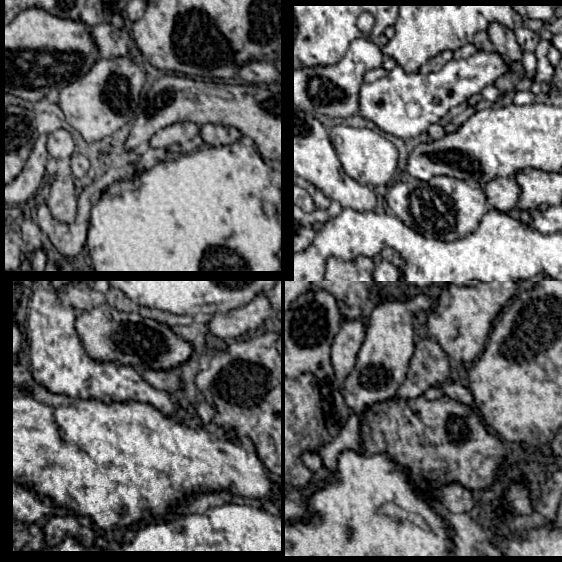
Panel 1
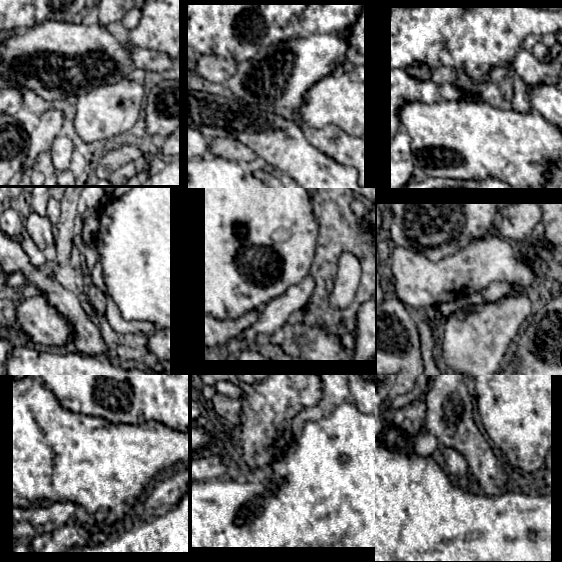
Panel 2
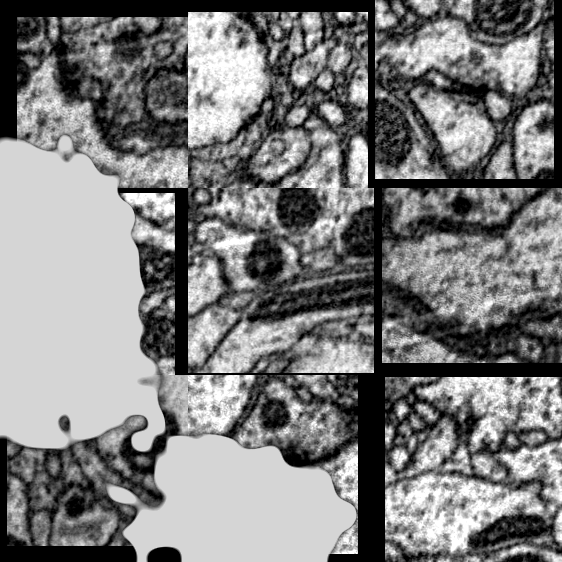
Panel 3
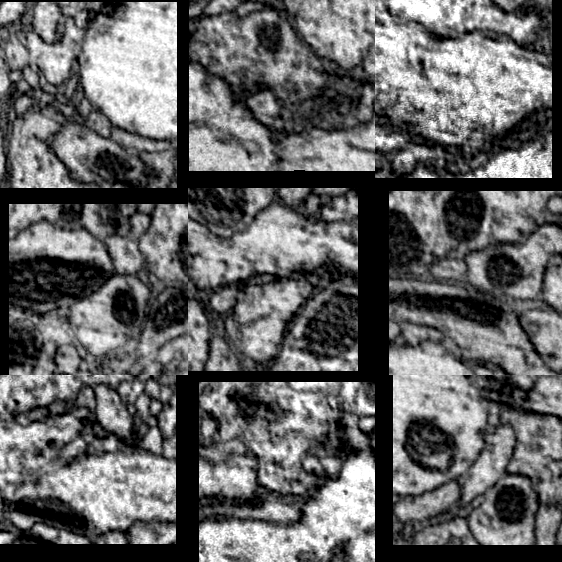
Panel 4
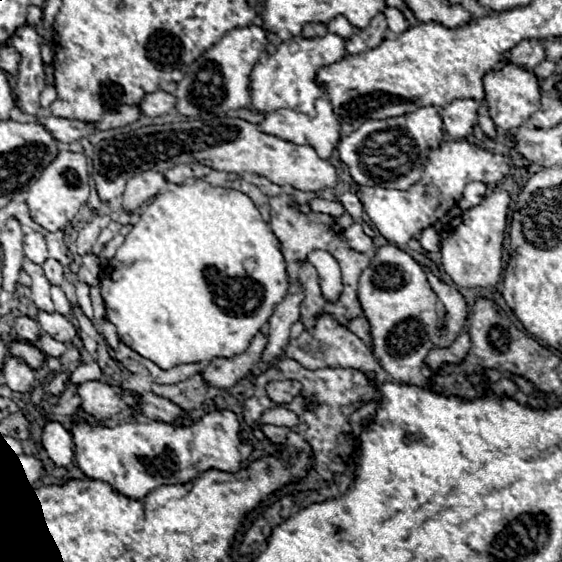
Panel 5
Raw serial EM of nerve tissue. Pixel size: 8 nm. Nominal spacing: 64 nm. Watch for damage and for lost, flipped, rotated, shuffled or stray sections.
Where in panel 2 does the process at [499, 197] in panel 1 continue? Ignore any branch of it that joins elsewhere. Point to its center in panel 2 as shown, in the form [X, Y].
[518, 220]

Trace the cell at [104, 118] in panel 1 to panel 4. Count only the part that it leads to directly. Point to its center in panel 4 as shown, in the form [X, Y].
[108, 319]

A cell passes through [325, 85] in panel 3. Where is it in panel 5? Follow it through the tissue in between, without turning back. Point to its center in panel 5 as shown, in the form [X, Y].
[56, 349]

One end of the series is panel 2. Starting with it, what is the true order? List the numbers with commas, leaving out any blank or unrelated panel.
2, 5, 3, 4, 1

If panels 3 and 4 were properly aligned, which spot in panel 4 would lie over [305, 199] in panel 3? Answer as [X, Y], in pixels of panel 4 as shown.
[455, 204]

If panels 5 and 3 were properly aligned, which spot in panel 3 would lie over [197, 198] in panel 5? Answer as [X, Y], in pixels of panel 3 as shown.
[324, 357]

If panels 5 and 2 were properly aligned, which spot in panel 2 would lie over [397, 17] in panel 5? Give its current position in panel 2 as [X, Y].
[505, 90]

